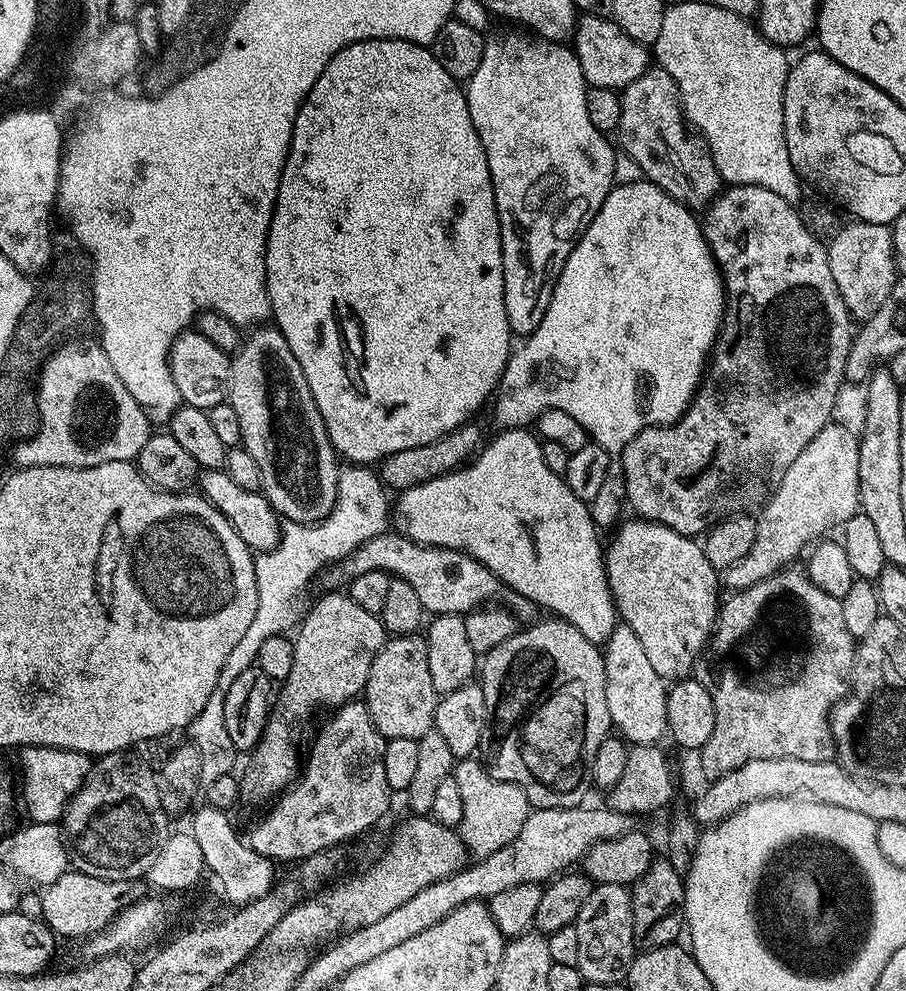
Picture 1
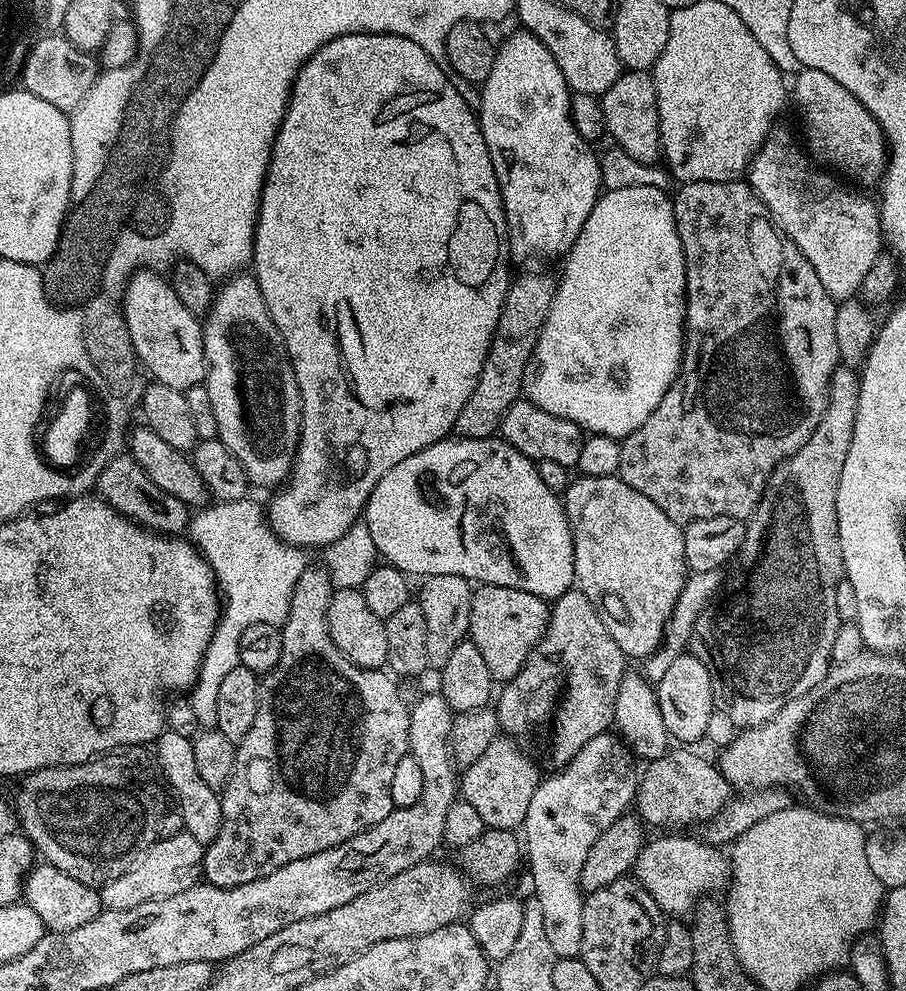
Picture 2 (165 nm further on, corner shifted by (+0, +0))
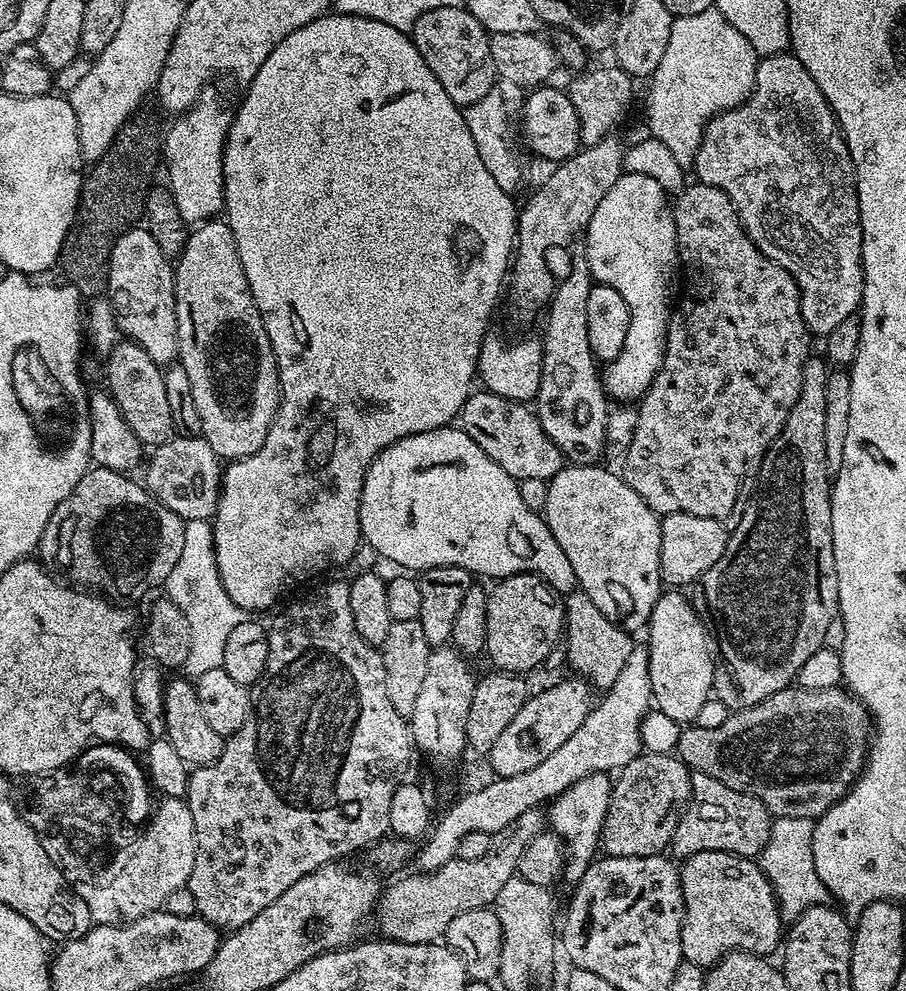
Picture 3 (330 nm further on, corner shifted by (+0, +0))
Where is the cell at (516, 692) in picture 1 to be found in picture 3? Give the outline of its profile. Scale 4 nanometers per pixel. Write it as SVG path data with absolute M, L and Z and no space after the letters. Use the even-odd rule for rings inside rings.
M573 590L567 593L563 606L562 652L564 648L569 666L576 671L573 673L579 679L588 681L596 690L607 690L614 686L614 678L618 678L622 666L626 666L626 658L630 658L633 637L613 620L606 618L606 614L602 614L602 610L598 610L598 606L594 606L584 592Z

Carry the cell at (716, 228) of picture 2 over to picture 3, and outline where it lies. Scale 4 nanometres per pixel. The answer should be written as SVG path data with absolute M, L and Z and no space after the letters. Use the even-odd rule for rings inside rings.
M699 182L689 183L682 191L675 193L674 207L672 209L672 217L674 218L674 226L676 227L676 255L678 257L679 267L684 268L684 272L688 275L688 281L684 284L684 297L679 297L678 303L673 307L668 318L668 333L664 339L664 357L660 363L659 370L656 371L656 377L652 379L652 385L648 391L644 393L638 404L638 426L634 426L634 438L630 442L630 450L626 450L626 454L622 457L622 475L625 482L630 486L630 490L634 490L634 494L638 494L638 498L642 498L642 502L646 502L646 506L650 506L650 510L654 510L661 517L669 516L670 514L698 514L698 518L714 518L718 522L722 522L722 526L726 529L734 529L738 526L738 522L742 522L742 514L746 510L748 500L752 497L752 492L756 489L756 479L760 473L760 467L764 461L764 455L768 453L768 447L776 441L778 434L782 430L782 426L786 422L786 414L790 414L790 406L794 406L794 402L798 402L798 390L802 390L802 370L804 364L810 355L808 349L808 340L810 341L810 333L806 322L802 318L802 310L800 309L800 291L794 282L794 278L782 266L778 266L778 262L774 262L770 258L766 258L766 254L762 254L762 250L758 250L758 246L754 246L751 238L744 233L744 227L740 224L740 219L736 213L736 207L730 202L730 198L722 190L718 190L714 186L706 186Z

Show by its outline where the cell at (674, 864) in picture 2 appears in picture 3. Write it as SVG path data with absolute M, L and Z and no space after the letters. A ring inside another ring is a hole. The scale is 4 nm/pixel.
M706 850L699 852L693 856L687 857L679 865L680 885L682 886L682 898L684 899L684 921L682 922L682 930L680 931L680 954L687 963L696 964L705 970L718 963L722 957L728 952L755 952L757 954L772 954L768 952L777 951L778 945L782 940L782 928L780 932L780 923L782 917L780 915L780 904L776 901L776 892L772 889L772 884L765 878L764 871L760 868L759 863L755 859L747 856L735 856L729 852L719 852L718 850Z

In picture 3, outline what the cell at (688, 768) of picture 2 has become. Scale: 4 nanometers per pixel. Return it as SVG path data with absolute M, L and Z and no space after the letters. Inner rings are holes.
M692 772L692 794L679 813L670 845L671 855L687 858L706 850L718 850L735 856L759 857L772 837L773 819L768 807L758 798L730 790L730 786L718 782L718 778Z

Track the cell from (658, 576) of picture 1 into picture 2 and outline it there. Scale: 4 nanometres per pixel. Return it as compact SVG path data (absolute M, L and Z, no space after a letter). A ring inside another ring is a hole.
M577 475L562 493L562 503L572 531L574 570L579 591L590 598L606 630L610 630L610 638L618 642L625 657L647 658L659 648L664 638L664 627L686 579L683 527L666 518L666 514L662 514L646 494L638 494L634 486L626 486L619 475L602 478Z

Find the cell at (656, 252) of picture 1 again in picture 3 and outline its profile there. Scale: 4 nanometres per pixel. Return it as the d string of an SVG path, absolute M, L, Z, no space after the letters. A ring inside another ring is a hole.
M624 172L618 182L614 182L614 186L606 190L606 198L598 202L598 210L594 210L594 218L590 218L586 229L588 269L592 271L593 281L618 290L618 294L626 298L626 306L630 310L630 330L626 330L626 346L622 346L622 354L618 354L618 358L607 361L602 368L604 391L616 402L639 401L652 385L652 379L656 377L656 371L664 357L668 318L674 307L672 271L677 271L678 268L672 209L669 193L664 192L662 186L654 182L654 178L646 178L646 174Z

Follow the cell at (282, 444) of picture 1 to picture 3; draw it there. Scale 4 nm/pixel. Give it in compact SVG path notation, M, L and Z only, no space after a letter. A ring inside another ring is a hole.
M213 218L197 223L189 231L186 246L175 261L174 275L180 343L178 362L186 374L190 374L194 403L198 405L200 435L210 442L210 450L214 450L221 461L231 462L253 456L258 446L266 442L266 434L280 405L280 375L266 326L250 295L250 286L242 270L242 258L238 258L238 246L227 222Z

